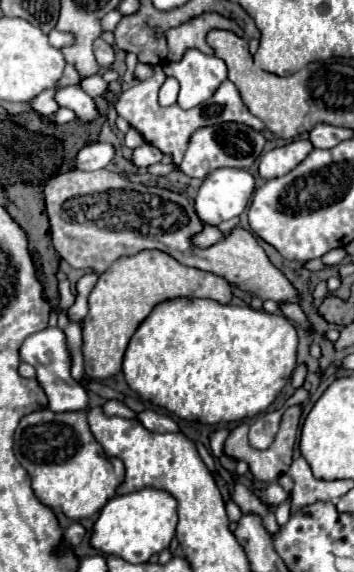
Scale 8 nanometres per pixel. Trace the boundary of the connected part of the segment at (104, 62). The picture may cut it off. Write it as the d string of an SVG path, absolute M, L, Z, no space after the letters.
M101 37L93 43L93 51L95 51L95 57L97 57L97 63L103 67L103 69L109 69L115 61L115 53L113 53L113 47L107 45Z

